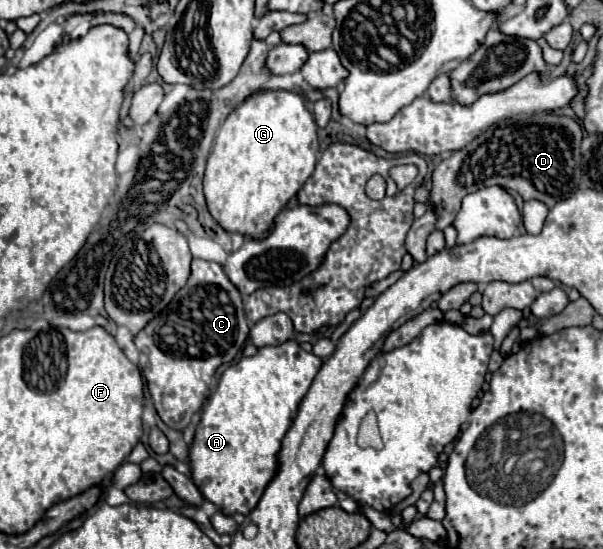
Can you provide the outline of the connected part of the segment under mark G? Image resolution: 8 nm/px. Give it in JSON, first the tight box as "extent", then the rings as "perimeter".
{"extent":[203,91,317,237],"perimeter":[[[273,91],[245,99],[221,125],[207,159],[203,191],[211,217],[227,233],[267,237],[275,217],[311,177],[317,153],[317,125],[301,95]]]}

